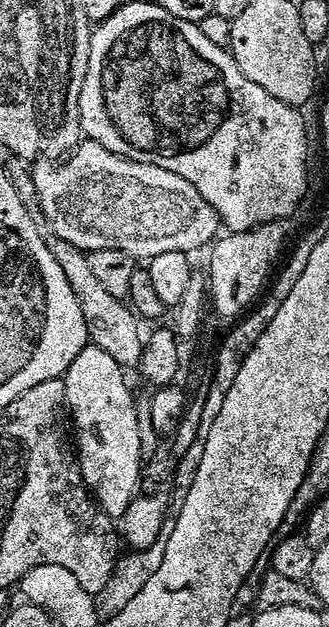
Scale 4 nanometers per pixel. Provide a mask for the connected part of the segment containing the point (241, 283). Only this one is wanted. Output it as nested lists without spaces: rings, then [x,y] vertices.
[[[267,222],[259,229],[226,232],[217,239],[219,242],[210,250],[210,274],[208,273],[208,298],[212,306],[214,302],[216,313],[232,318],[231,320],[237,319],[250,306],[249,302],[258,293],[259,295],[263,293],[275,269],[274,261],[277,260],[278,253],[286,242],[284,227],[285,225],[279,222]]]

